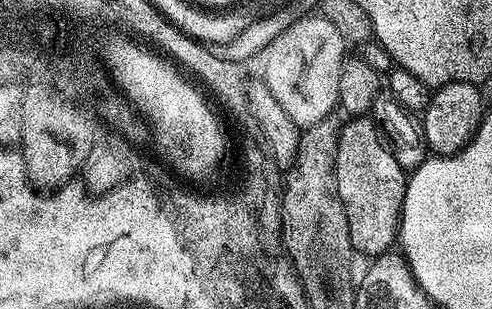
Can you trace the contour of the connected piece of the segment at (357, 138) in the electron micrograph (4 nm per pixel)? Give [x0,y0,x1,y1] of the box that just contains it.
[333,116,407,255]

